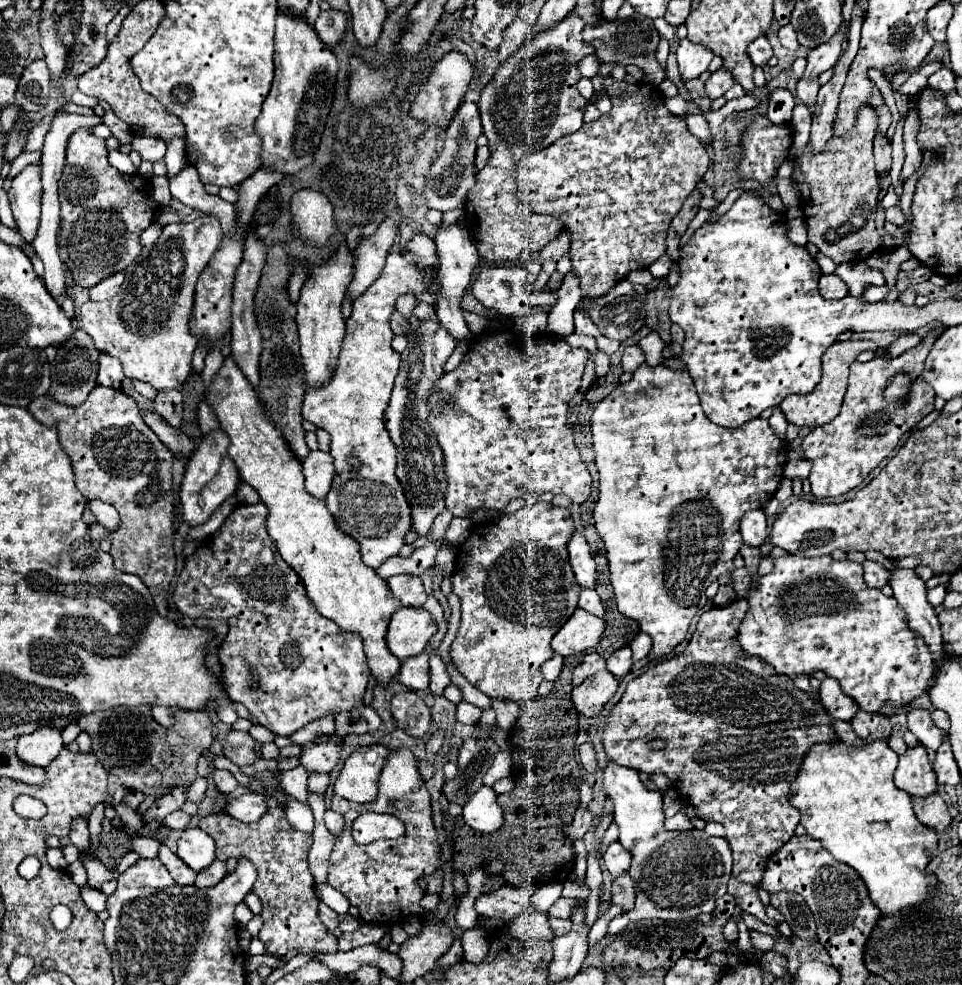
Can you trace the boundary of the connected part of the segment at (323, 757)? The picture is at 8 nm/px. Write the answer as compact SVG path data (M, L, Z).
M333 735L327 743L323 745L307 745L301 753L301 763L305 765L307 771L323 771L329 773L335 763L341 757L343 751L343 737Z

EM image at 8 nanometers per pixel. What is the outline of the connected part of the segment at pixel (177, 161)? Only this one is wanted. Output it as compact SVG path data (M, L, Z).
M171 139L167 141L167 153L165 153L165 163L167 163L167 177L177 175L185 165L185 143L183 139Z

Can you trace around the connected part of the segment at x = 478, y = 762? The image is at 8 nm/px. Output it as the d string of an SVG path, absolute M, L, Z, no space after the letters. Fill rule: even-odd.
M467 739L459 751L457 777L449 779L441 789L447 801L463 807L467 803L467 797L471 797L471 793L475 793L475 789L483 785L483 775L491 767L497 751L499 751L499 745L493 739L483 743L475 739Z

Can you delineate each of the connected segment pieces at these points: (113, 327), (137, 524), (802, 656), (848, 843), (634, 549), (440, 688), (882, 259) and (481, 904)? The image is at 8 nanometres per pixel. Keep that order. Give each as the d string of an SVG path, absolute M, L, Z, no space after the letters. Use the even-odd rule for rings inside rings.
M201 215L193 223L171 223L163 227L161 237L155 245L143 247L141 255L125 269L125 281L119 293L109 301L87 301L81 307L81 327L93 337L95 347L121 361L127 379L145 381L155 391L181 389L191 373L191 357L197 347L197 337L189 331L189 315L193 307L195 283L199 273L205 269L217 247L221 245L223 231L215 215Z
M97 385L87 401L79 407L69 407L53 401L51 397L35 397L27 407L31 415L43 425L51 425L59 431L61 447L73 461L77 489L87 499L101 499L113 505L121 515L121 525L117 531L107 531L103 525L95 523L89 527L93 539L109 539L111 555L115 559L115 567L123 573L137 575L153 595L157 611L167 617L167 595L169 585L175 575L175 551L173 551L173 491L171 491L171 465L173 453L159 441L159 437L145 425L137 403L121 391L113 391L108 387Z
M787 555L787 557L781 557L781 559L775 559L773 561L773 571L765 577L761 577L757 581L755 587L747 589L747 603L749 603L749 609L747 609L747 615L743 617L743 623L737 631L737 641L739 641L739 647L745 649L745 653L751 653L759 659L763 659L765 663L769 663L777 673L781 675L787 675L787 677L801 677L801 675L813 675L815 671L823 671L825 675L833 677L839 681L841 689L845 695L849 695L861 709L869 711L869 713L879 713L883 703L897 703L899 707L903 705L909 705L913 703L917 697L921 697L927 689L929 689L929 681L933 677L933 671L935 671L935 663L931 653L927 653L927 645L923 645L923 637L915 637L915 633L911 633L911 629L907 629L907 617L903 613L903 609L899 609L899 603L895 601L895 597L887 597L881 593L881 589L873 589L873 587L867 587L867 583L863 581L863 567L859 563L853 563L849 559L843 559L843 561L835 561L831 555L821 555L821 557L799 557L799 555ZM841 587L847 589L847 595L843 593L843 599L841 599Z
M839 739L831 743L817 743L805 753L797 779L789 789L789 801L795 809L799 809L801 825L807 829L807 833L813 839L819 839L835 859L851 865L863 877L871 899L885 915L921 905L931 897L931 889L937 885L937 879L927 873L925 867L931 861L931 853L939 839L933 829L921 825L915 817L909 793L895 787L893 771L897 759L897 753L889 749L887 741L875 741L861 747L845 745Z
M643 363L635 373L633 379L629 383L619 385L609 397L605 397L601 403L597 403L593 415L591 415L591 431L593 431L593 449L597 453L597 469L599 469L599 501L593 507L593 521L595 521L595 529L599 533L599 537L605 543L605 551L607 551L607 565L611 571L611 585L613 585L613 593L615 593L615 601L617 601L617 609L639 623L639 629L643 633L647 633L653 641L651 653L647 655L649 661L661 659L665 655L669 655L679 643L683 643L687 629L691 625L691 619L705 607L707 597L705 597L705 589L717 581L719 575L723 573L733 573L735 565L731 563L733 557L739 553L739 547L743 545L741 541L741 533L739 533L739 519L743 517L743 513L751 511L751 509L761 509L769 499L773 499L779 481L783 479L783 467L787 461L787 449L789 443L779 439L773 429L769 427L767 419L751 419L749 423L737 427L737 429L725 429L719 427L715 423L711 423L701 405L699 405L699 397L695 393L695 385L691 381L691 373L687 373L687 369L683 371L673 371L667 365L657 365L657 367L649 367L647 363Z
M429 653L429 665L431 665L431 685L429 685L429 691L433 695L443 695L445 687L451 685L451 679L449 679L449 673L441 661L441 657L437 653Z
M901 245L895 253L885 253L885 255L873 255L867 259L869 267L872 269L879 269L882 271L888 288L887 297L885 302L891 302L898 299L899 292L896 289L897 271L900 270L899 266L907 257L909 257L909 249L907 245Z
M523 883L519 887L507 885L489 895L480 896L475 902L475 910L479 915L493 915L503 921L511 921L523 911L523 905L527 905L535 891L537 887L531 883Z

